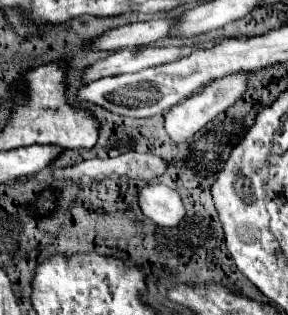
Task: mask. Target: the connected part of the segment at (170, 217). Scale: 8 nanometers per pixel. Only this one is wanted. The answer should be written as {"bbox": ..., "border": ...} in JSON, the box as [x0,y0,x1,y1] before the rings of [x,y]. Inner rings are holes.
{"bbox":[137,183,185,227],"border":[[[161,183],[139,189],[137,203],[141,213],[161,227],[175,227],[185,215],[179,195]]]}

